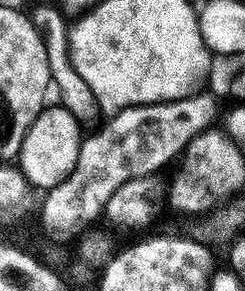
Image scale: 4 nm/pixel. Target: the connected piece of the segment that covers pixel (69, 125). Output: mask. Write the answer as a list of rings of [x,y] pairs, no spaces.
[[[45,105],[34,124],[30,124],[18,155],[18,169],[29,187],[36,189],[37,186],[40,192],[47,192],[70,176],[78,161],[82,141],[80,130],[81,122],[65,106]]]

